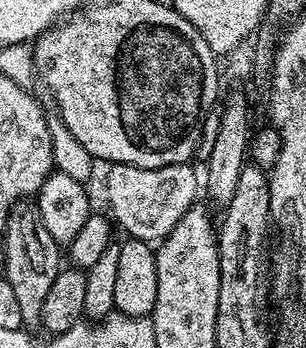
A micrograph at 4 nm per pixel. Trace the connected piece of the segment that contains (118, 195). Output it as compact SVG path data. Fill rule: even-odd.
M113 164L105 178L105 194L113 209L111 218L130 238L160 243L179 224L179 220L198 201L199 174L189 164L171 164L167 168L135 168L131 164ZM121 225L121 226L120 226Z

